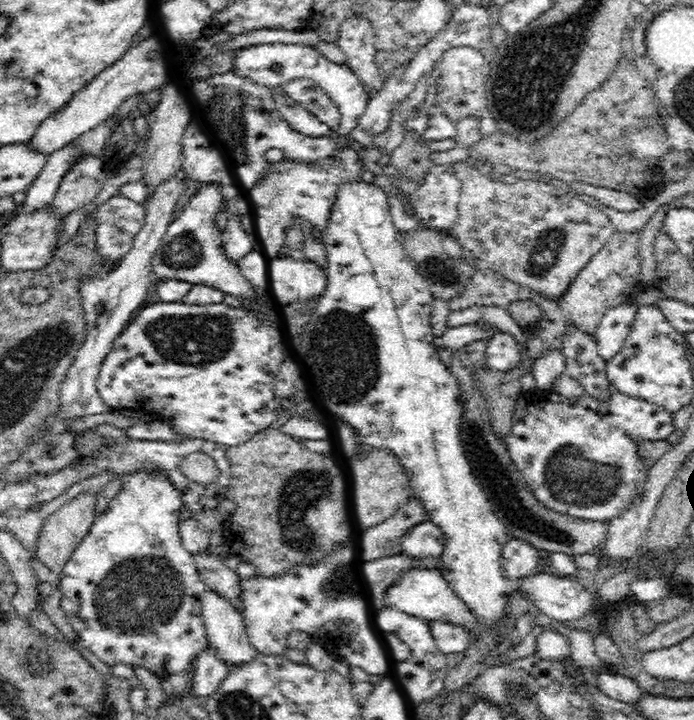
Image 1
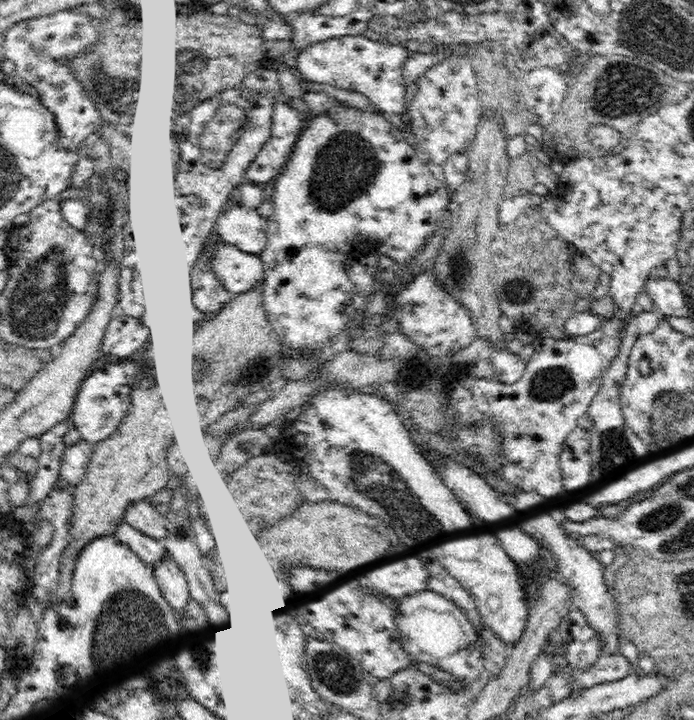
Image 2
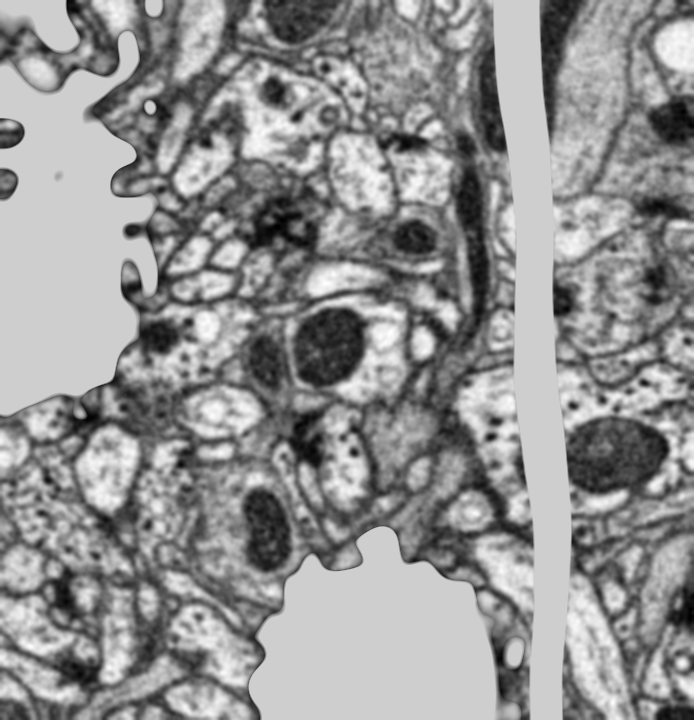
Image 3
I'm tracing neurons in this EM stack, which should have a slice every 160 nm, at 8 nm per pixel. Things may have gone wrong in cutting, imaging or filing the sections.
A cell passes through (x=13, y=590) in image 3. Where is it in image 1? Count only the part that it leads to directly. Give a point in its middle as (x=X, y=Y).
(x=62, y=532)

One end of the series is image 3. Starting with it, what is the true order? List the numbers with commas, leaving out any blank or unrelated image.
3, 1, 2

